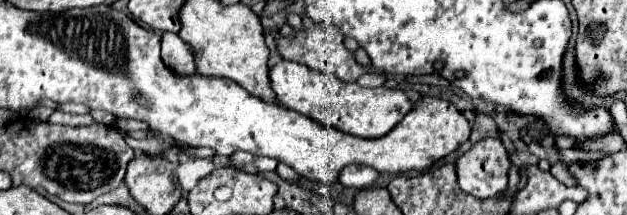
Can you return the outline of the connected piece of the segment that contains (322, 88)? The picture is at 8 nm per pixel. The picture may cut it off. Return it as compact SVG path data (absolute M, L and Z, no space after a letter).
M279 61L269 71L269 79L279 105L317 121L323 127L333 127L363 139L377 139L387 135L411 111L413 99L419 97L411 89L369 89L357 83L343 83L333 75L311 71L309 67L293 61Z

